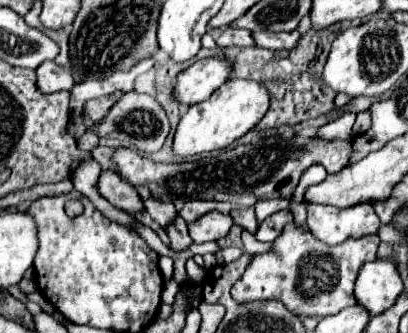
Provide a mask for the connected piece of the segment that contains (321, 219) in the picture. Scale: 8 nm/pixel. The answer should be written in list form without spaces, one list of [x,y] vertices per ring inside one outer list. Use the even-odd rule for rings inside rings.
[[[308,204],[308,226],[322,242],[334,246],[354,236],[376,234],[378,216],[370,204],[358,204],[356,208],[330,208],[320,204]]]

